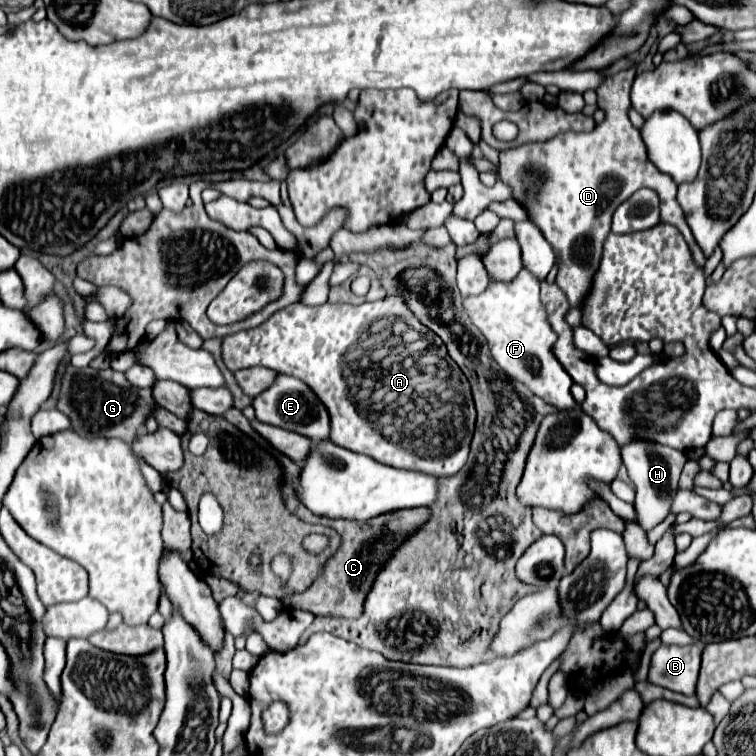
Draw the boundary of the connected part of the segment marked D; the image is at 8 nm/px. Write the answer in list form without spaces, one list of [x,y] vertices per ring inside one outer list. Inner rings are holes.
[[[636,68],[622,70],[596,90],[598,106],[602,106],[606,118],[592,132],[564,132],[546,142],[522,144],[500,152],[498,176],[512,186],[514,198],[528,208],[530,220],[554,246],[558,264],[556,284],[566,292],[574,308],[580,308],[592,290],[592,276],[600,266],[614,210],[640,188],[654,188],[658,192],[660,222],[672,224],[682,232],[697,266],[703,267],[706,263],[686,224],[684,210],[676,200],[676,182],[650,162],[640,130],[636,130],[628,118],[634,76]]]

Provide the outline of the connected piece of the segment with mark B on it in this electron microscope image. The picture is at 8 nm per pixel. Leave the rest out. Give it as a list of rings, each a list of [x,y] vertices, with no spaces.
[[[660,644],[650,658],[648,682],[692,696],[696,690],[702,648],[696,644]]]

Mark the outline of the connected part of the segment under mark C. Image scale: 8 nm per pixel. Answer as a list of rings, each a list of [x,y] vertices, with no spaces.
[[[286,486],[286,506],[294,514],[298,514],[298,518],[302,518],[304,522],[324,524],[338,530],[342,536],[342,544],[338,552],[328,560],[322,578],[314,580],[312,588],[308,588],[304,594],[284,598],[282,602],[288,608],[302,608],[312,612],[314,616],[334,616],[334,618],[350,618],[350,620],[360,618],[364,598],[368,596],[368,590],[372,590],[372,582],[376,580],[376,574],[380,574],[380,566],[384,566],[384,562],[392,558],[392,550],[396,550],[396,546],[400,546],[400,542],[404,542],[408,534],[414,534],[416,530],[420,530],[420,526],[424,526],[424,522],[428,522],[430,510],[428,508],[396,510],[396,512],[370,518],[366,522],[346,520],[346,518],[324,518],[312,514],[298,498],[292,496],[290,490],[292,488]]]

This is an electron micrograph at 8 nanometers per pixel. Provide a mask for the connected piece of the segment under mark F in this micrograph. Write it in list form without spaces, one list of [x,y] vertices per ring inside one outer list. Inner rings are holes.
[[[522,268],[512,282],[490,280],[482,294],[468,296],[462,304],[470,322],[484,334],[492,358],[512,380],[528,386],[528,390],[558,410],[578,406],[570,394],[572,378],[554,356],[552,346],[558,334],[554,334],[548,322],[546,308],[540,300],[540,280],[532,272]]]

